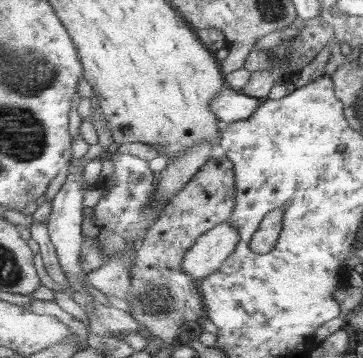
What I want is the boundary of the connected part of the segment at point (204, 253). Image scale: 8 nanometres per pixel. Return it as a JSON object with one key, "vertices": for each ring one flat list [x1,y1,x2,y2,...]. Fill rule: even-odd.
{"vertices":[[231,220,216,225,196,241,186,253,183,269,196,280,210,276,236,250,240,233]]}

